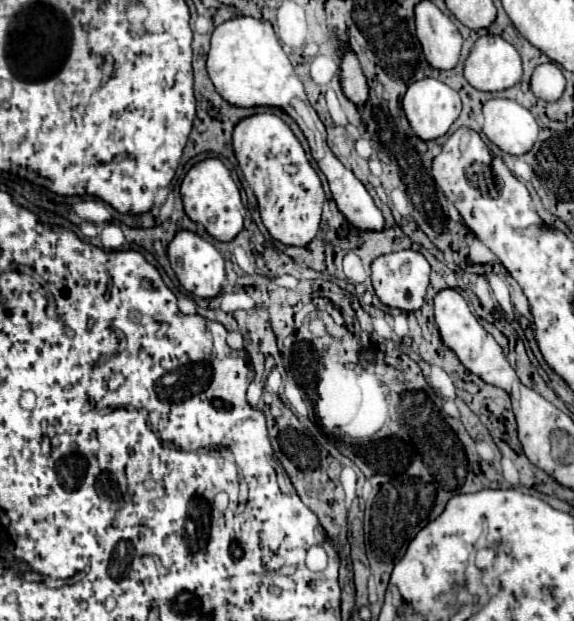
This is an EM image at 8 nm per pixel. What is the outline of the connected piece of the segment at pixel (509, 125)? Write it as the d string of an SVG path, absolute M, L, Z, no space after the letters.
M492 98L492 100L488 100L484 104L484 126L482 126L482 132L502 152L508 152L508 154L526 154L534 146L534 142L536 142L538 124L532 122L530 110L526 110L518 102L506 100L506 98Z

